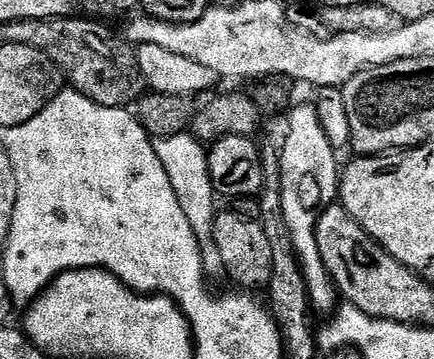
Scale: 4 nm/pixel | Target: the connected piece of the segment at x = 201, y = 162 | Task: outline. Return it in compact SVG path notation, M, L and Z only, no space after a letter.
M180 132L174 136L159 136L153 140L153 149L163 162L163 170L167 170L167 178L171 178L171 190L175 190L175 198L179 198L179 210L191 222L191 230L195 230L195 238L201 247L201 257L205 266L205 275L209 278L225 272L223 257L219 254L219 246L215 246L213 231L215 218L219 211L219 197L209 173L209 153L206 145L189 132Z

